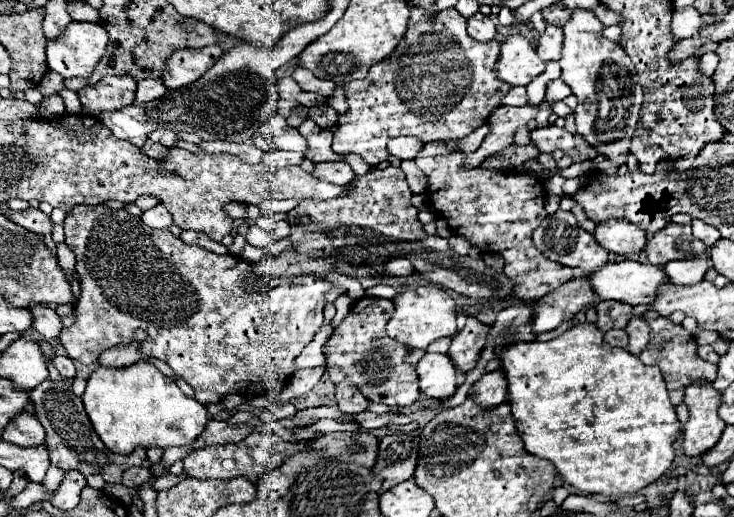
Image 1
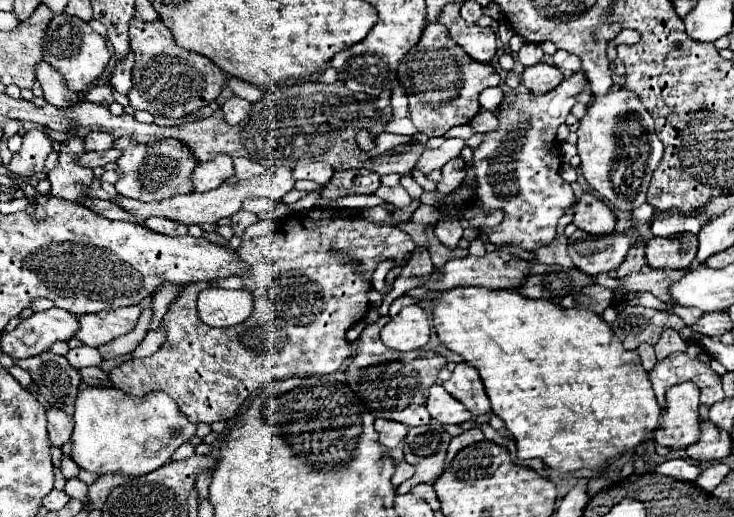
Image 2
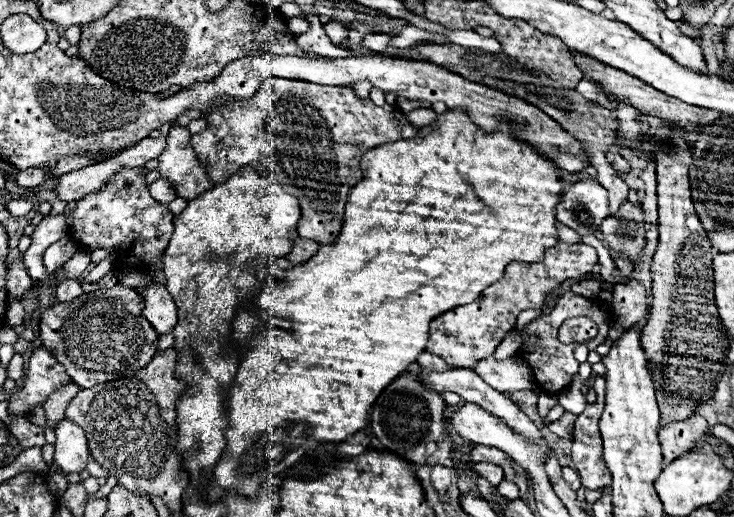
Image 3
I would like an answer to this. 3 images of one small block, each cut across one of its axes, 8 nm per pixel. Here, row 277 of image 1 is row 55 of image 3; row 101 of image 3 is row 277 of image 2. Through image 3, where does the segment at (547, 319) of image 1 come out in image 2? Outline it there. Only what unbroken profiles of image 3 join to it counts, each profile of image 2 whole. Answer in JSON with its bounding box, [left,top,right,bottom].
[620,270,682,304]

